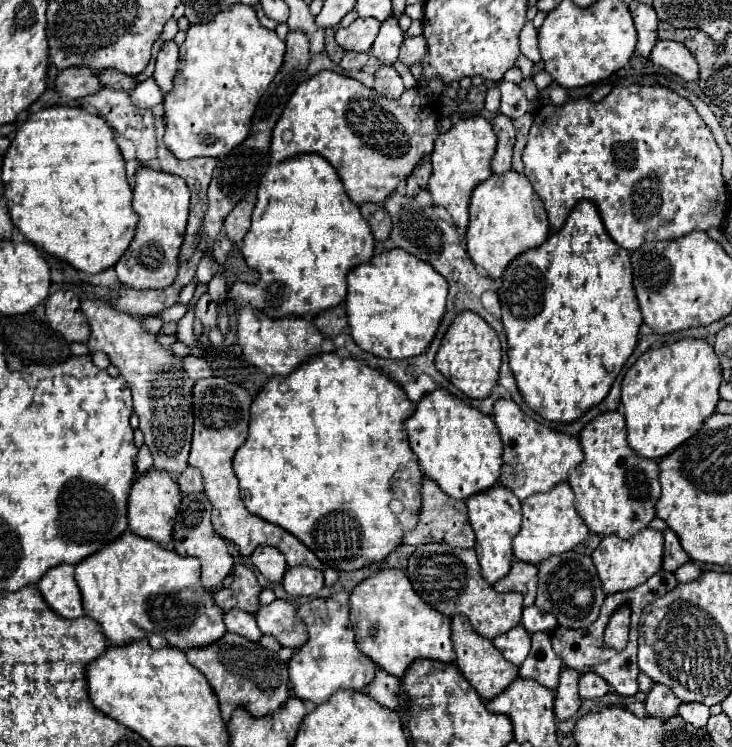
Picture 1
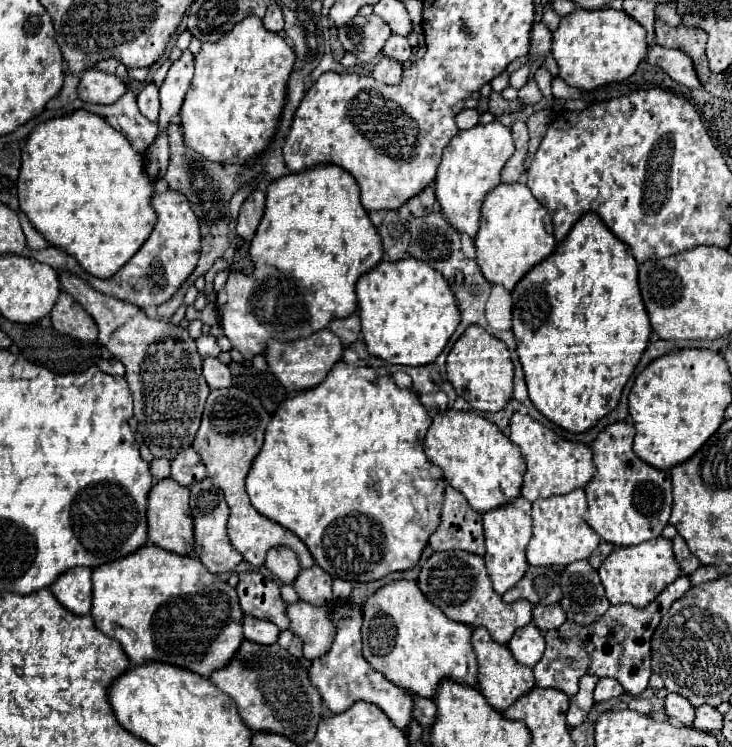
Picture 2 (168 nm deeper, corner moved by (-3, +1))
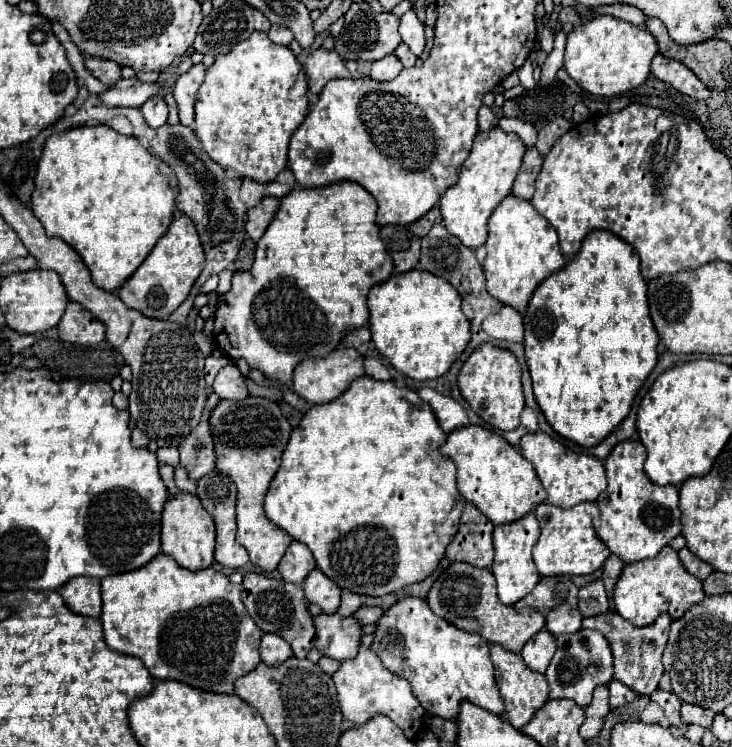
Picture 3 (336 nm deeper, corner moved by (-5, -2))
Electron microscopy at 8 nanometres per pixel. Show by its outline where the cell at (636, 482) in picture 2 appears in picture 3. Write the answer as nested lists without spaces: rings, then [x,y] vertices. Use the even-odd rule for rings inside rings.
[[[623,441],[605,459],[609,479],[607,491],[597,499],[601,517],[597,521],[597,535],[623,563],[653,559],[659,551],[681,533],[681,509],[677,487],[661,487],[649,481],[643,469],[645,447],[641,441]]]

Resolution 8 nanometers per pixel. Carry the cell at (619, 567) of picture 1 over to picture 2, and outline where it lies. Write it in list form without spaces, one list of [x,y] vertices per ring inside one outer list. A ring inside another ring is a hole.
[[[659,536],[637,546],[615,548],[599,566],[599,576],[611,604],[633,604],[643,608],[679,576],[679,564],[673,558],[671,540]]]

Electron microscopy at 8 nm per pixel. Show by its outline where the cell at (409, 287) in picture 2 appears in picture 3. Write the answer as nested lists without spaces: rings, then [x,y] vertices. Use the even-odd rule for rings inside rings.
[[[407,271],[369,291],[369,329],[377,351],[403,375],[417,381],[445,375],[471,341],[469,321],[461,311],[461,297],[445,279],[427,271]]]

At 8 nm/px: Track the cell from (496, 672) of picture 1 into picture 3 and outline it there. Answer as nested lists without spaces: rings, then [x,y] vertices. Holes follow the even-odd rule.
[[[491,645],[491,661],[495,665],[495,679],[497,679],[499,691],[501,691],[503,699],[505,699],[505,707],[507,707],[505,719],[517,731],[521,731],[531,721],[531,717],[549,701],[549,685],[547,685],[547,679],[545,679],[545,675],[541,675],[537,671],[531,671],[523,663],[523,657],[521,655],[509,653],[509,651],[505,651],[499,645]]]

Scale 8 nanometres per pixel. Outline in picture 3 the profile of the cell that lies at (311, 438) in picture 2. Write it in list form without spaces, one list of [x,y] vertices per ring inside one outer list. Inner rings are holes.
[[[365,375],[357,381],[353,381],[349,385],[349,389],[339,399],[335,399],[327,405],[315,405],[303,415],[301,425],[293,431],[289,445],[285,449],[285,455],[281,461],[283,465],[279,467],[279,471],[277,471],[275,479],[271,481],[271,487],[265,495],[265,513],[277,527],[287,531],[295,541],[301,541],[303,545],[307,545],[317,561],[317,567],[329,579],[333,579],[341,589],[359,593],[359,595],[371,595],[371,597],[383,597],[387,593],[397,593],[407,585],[421,583],[437,569],[439,561],[445,557],[447,545],[453,541],[453,537],[457,535],[457,529],[459,529],[465,499],[461,497],[461,493],[457,489],[455,463],[449,457],[439,453],[439,447],[445,441],[447,441],[447,433],[439,427],[433,409],[425,401],[421,401],[417,391],[413,391],[409,387],[397,387],[393,381],[377,381],[377,379],[371,379]]]

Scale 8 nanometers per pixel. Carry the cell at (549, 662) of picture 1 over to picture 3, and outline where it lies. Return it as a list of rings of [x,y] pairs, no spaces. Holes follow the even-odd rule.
[[[593,629],[557,637],[557,653],[551,659],[545,677],[551,687],[551,699],[573,699],[577,705],[587,707],[593,699],[595,687],[609,685],[613,681],[613,655],[607,639]]]

